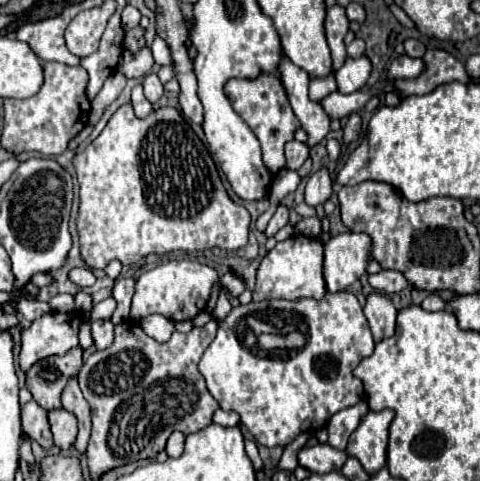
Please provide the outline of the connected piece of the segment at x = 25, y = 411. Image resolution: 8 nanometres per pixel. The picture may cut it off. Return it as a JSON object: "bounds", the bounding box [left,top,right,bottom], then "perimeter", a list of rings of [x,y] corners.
{"bounds":[21,401,53,449],"perimeter":[[[29,401],[27,405],[21,407],[21,425],[23,425],[23,431],[33,441],[37,441],[43,449],[53,447],[53,435],[47,423],[47,411],[39,407],[35,401]]]}

